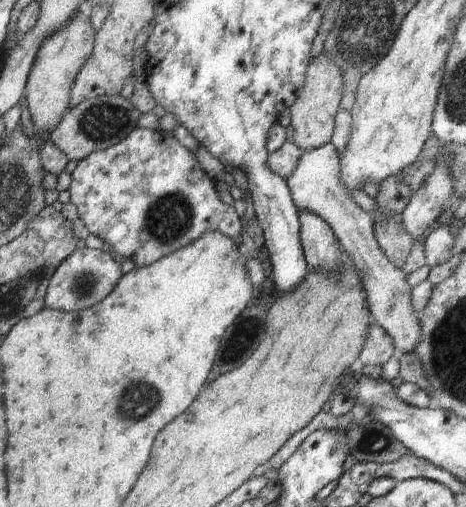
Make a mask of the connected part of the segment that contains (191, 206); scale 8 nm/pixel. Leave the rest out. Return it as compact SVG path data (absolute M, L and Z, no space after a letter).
M136 128L120 143L79 161L71 175L68 190L71 193L70 203L77 207L78 217L89 232L109 243L116 254L131 259L136 268L156 263L209 231L223 233L237 245L238 250L243 249L242 219L233 205L221 201L216 185L201 169L196 155L181 145L172 132Z

